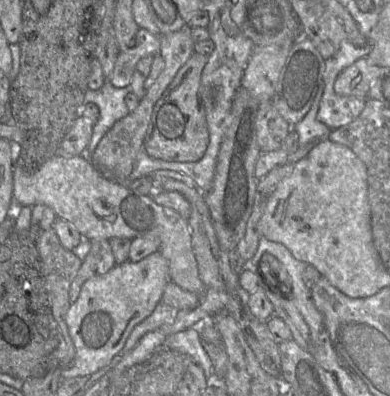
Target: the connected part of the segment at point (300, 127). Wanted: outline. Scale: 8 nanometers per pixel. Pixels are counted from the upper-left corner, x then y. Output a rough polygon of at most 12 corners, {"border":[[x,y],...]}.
{"border":[[317,94],[303,120],[292,127],[300,145],[289,155],[303,159],[332,131],[317,119],[322,95]]}

